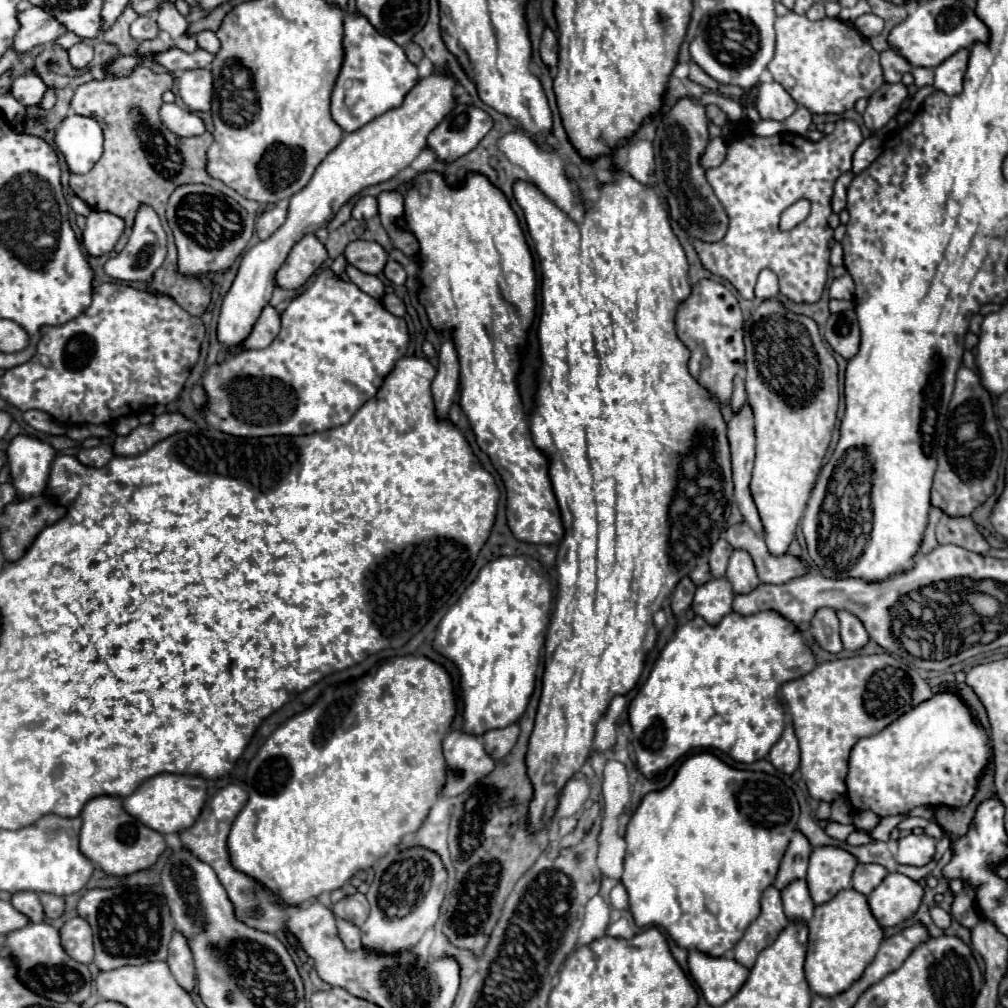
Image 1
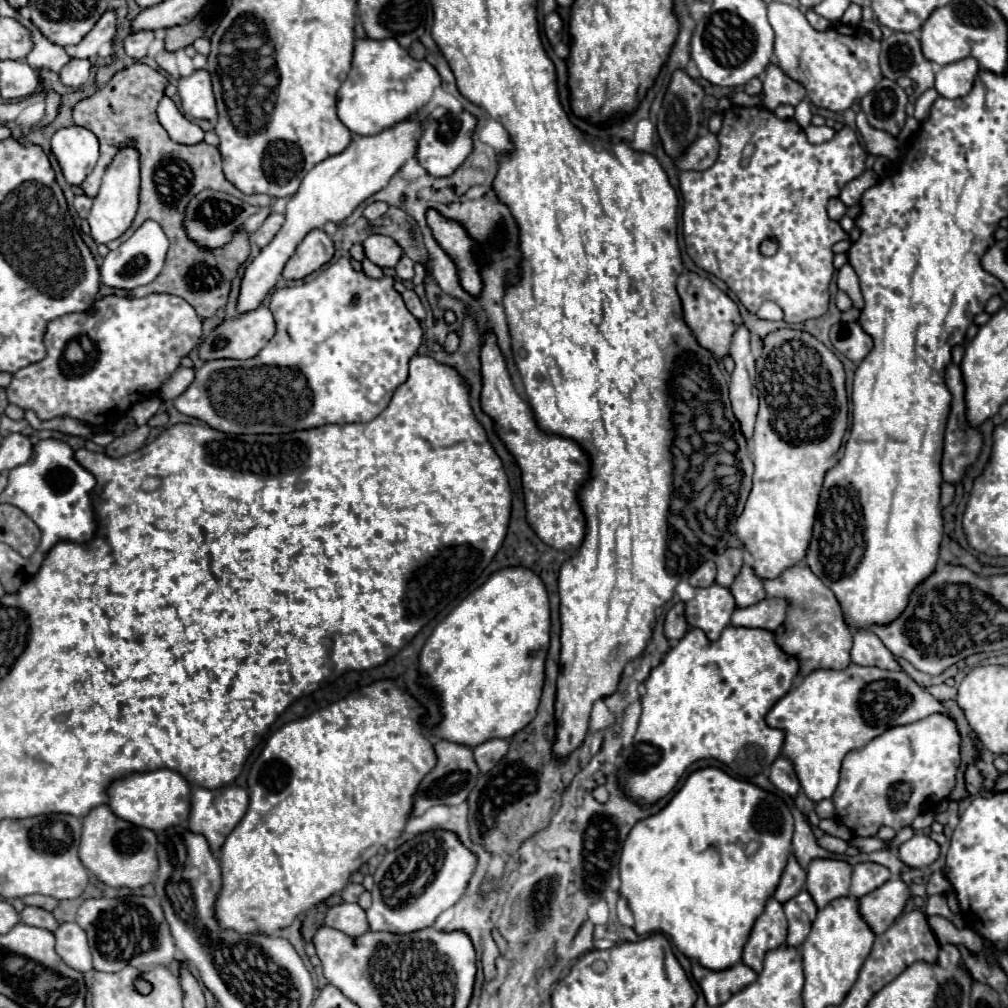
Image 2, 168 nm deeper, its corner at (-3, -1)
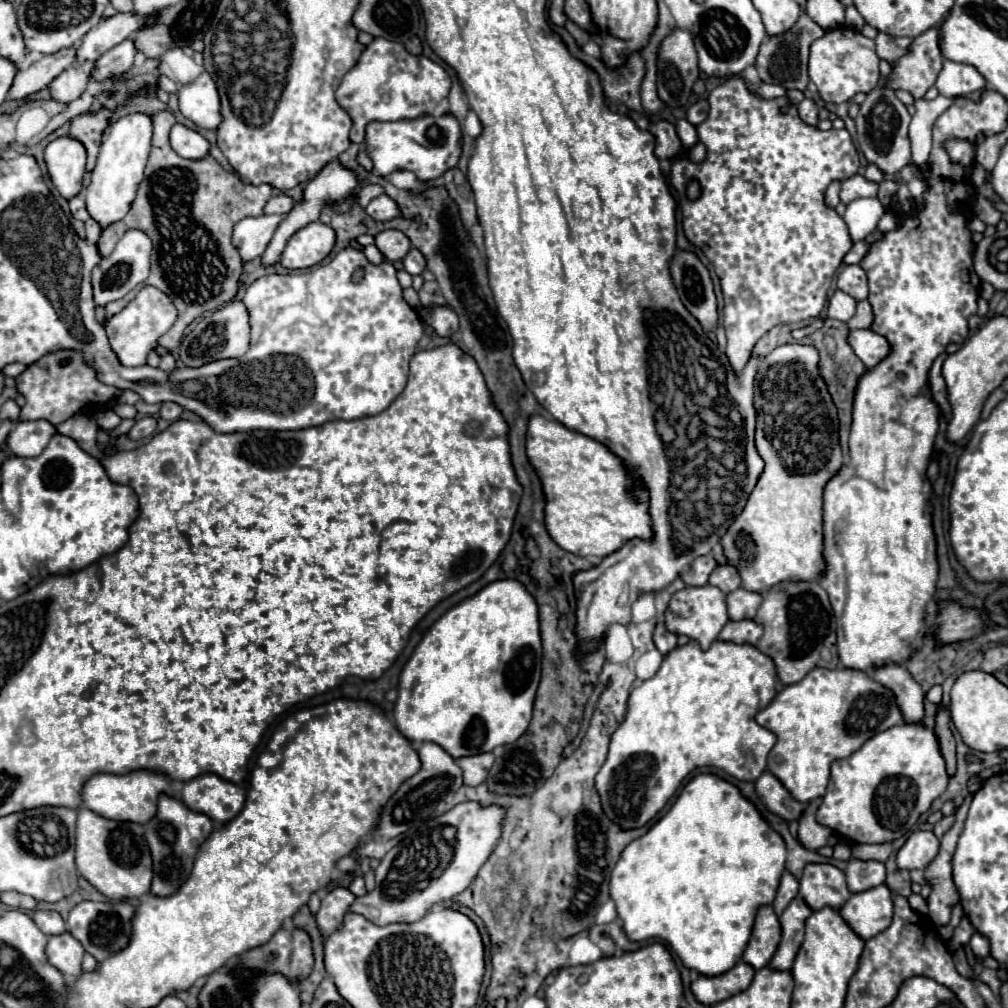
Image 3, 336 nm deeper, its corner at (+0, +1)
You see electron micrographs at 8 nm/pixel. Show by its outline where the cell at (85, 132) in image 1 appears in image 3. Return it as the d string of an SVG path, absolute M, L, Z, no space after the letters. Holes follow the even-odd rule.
M70 135L58 137L48 143L44 151L44 161L50 179L60 195L66 199L78 195L86 173L86 147Z

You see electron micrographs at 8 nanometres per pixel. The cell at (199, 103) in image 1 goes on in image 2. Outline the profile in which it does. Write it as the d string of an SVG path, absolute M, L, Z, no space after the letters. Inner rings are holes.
M195 71L193 75L179 79L179 97L185 115L207 121L217 119L215 97L207 71Z

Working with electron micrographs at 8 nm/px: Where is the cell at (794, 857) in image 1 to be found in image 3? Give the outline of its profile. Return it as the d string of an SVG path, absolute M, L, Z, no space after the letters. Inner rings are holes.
M784 871L782 873L782 879L780 879L780 887L778 887L778 893L776 893L776 899L772 903L776 915L780 915L786 905L798 895L798 879L790 873L790 871Z

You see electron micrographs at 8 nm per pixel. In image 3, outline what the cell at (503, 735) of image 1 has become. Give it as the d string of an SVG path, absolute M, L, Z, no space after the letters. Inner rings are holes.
M480 753L480 755L472 755L472 757L462 757L458 759L458 765L464 771L464 783L466 785L480 785L490 767L494 765L494 753Z

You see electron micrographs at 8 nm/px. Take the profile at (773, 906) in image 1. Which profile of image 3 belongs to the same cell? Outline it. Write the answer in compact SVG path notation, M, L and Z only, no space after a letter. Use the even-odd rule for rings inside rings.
M762 905L756 913L756 923L752 937L742 955L744 963L750 963L754 969L762 969L770 963L776 947L780 943L780 923L778 915L770 905Z

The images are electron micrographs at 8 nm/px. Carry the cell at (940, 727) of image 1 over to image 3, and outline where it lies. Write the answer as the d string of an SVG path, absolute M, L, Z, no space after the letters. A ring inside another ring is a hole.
M902 723L870 737L854 755L832 763L830 783L824 795L824 803L816 813L816 821L832 831L848 837L854 843L884 843L894 841L910 831L922 813L926 813L936 797L948 787L948 775L944 757L938 749L938 737L932 729L920 723Z

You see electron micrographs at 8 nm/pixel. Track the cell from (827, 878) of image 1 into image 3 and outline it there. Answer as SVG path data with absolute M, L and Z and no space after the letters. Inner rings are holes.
M810 863L800 879L798 895L808 903L810 909L816 911L826 905L840 909L852 893L848 891L844 873L838 867L830 863Z

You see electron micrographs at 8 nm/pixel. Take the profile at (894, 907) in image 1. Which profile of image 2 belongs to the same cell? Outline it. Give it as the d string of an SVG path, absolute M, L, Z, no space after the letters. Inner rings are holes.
M889 879L879 889L861 897L859 913L875 935L881 935L901 915L909 899L909 889L901 879Z

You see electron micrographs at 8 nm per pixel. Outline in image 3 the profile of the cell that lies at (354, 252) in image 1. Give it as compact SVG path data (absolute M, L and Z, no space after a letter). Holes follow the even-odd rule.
M380 231L374 239L376 239L376 247L390 263L400 261L410 251L410 241L400 231Z

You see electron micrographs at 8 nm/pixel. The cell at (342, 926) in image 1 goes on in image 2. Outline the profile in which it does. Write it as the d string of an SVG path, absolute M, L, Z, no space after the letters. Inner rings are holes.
M341 903L341 905L329 907L323 919L323 925L329 925L351 937L363 935L369 927L365 911L357 903Z

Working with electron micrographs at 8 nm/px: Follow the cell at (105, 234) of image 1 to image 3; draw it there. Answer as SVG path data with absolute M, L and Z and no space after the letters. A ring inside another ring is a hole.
M130 113L120 117L110 129L102 143L96 169L92 171L90 185L86 187L86 207L90 217L106 229L108 225L122 221L130 211L130 205L136 197L136 189L144 177L144 167L150 155L152 139L152 121L146 113Z

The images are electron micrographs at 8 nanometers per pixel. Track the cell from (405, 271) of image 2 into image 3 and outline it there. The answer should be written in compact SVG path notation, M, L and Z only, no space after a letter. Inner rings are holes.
M410 249L408 255L402 259L402 265L404 265L404 271L410 273L410 275L420 275L422 269L426 267L426 261L422 257L422 253L418 249Z

